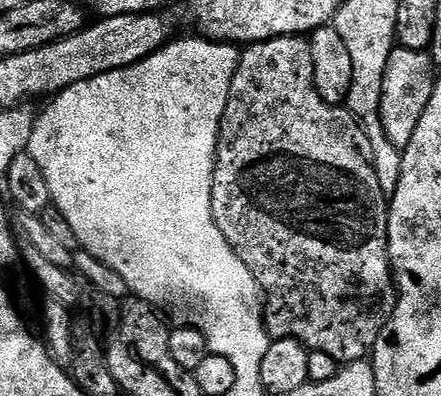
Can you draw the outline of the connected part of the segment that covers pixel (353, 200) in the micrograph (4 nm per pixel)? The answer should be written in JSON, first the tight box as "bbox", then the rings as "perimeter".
{"bbox":[212,35,396,365],"perimeter":[[[285,35],[263,43],[251,43],[241,52],[238,68],[230,86],[226,116],[218,134],[218,162],[214,168],[212,209],[220,233],[232,245],[232,249],[258,276],[259,288],[270,298],[270,311],[265,316],[266,333],[271,340],[294,339],[310,351],[323,351],[339,365],[361,363],[373,352],[378,334],[386,326],[396,302],[396,280],[390,265],[390,213],[388,192],[380,185],[380,177],[374,164],[374,150],[366,136],[366,129],[345,106],[325,103],[314,84],[314,66],[309,38]]]}

